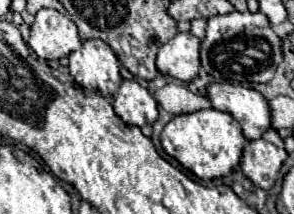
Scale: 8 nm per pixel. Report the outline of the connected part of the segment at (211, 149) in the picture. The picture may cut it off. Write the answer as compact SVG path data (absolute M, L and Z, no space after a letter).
M205 109L205 111L187 113L187 115L177 115L165 125L165 129L161 133L163 149L171 157L175 157L185 169L195 173L203 181L225 177L231 171L235 171L241 163L245 143L247 143L247 139L241 133L239 121L233 119L229 113L217 111L217 109Z

